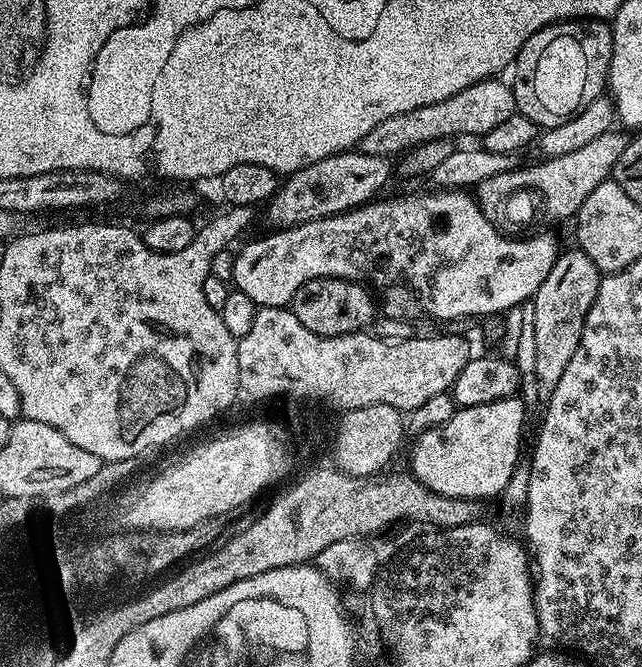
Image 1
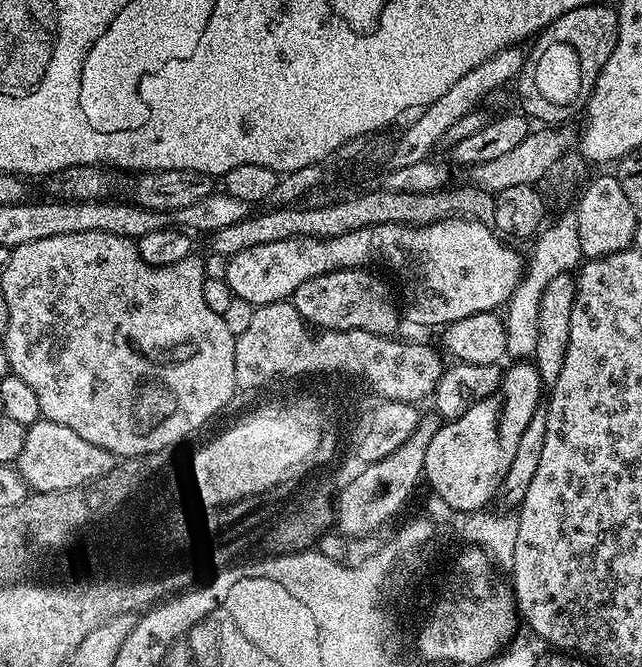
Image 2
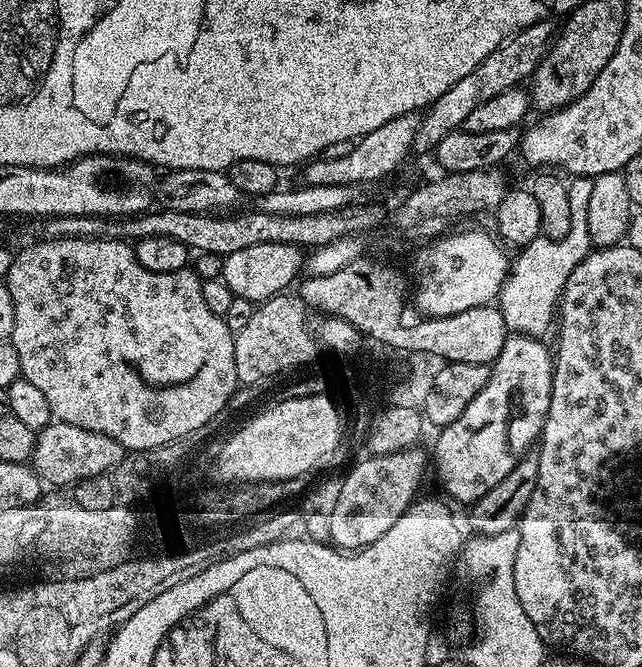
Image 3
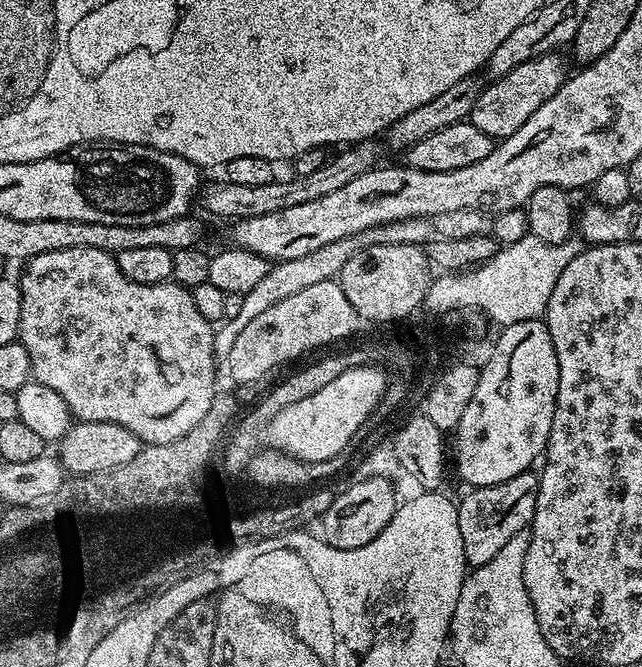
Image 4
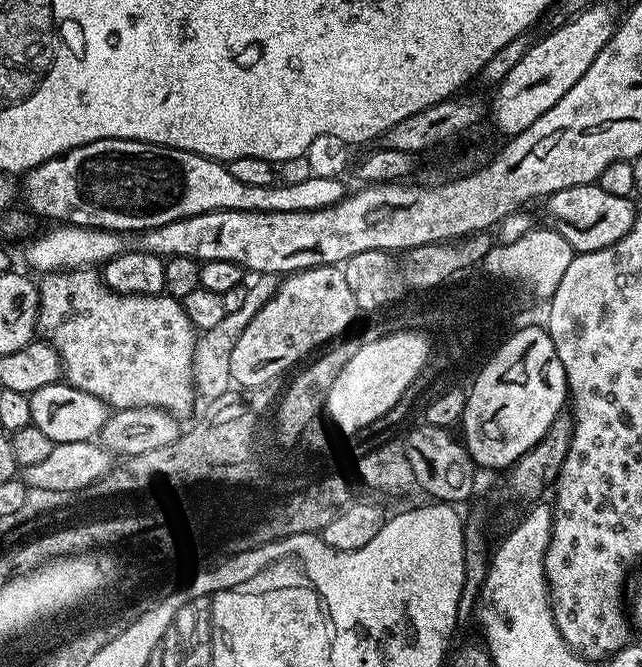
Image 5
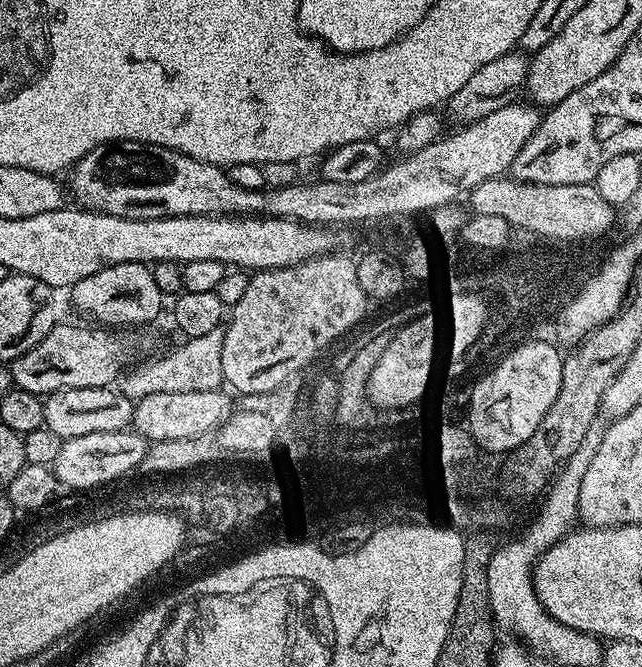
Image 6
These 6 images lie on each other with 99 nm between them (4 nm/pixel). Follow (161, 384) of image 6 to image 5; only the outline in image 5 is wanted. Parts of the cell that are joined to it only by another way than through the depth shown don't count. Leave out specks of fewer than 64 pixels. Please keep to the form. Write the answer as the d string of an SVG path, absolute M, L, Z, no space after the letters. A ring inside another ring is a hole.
M259 273L253 280L253 284L247 287L245 301L235 312L228 312L223 316L213 329L201 333L196 339L194 358L192 359L192 383L196 393L201 399L208 402L216 402L224 398L228 388L232 386L232 375L230 374L230 355L242 331L253 320L254 314L258 312L269 301L269 298L279 288L279 277L275 273Z

